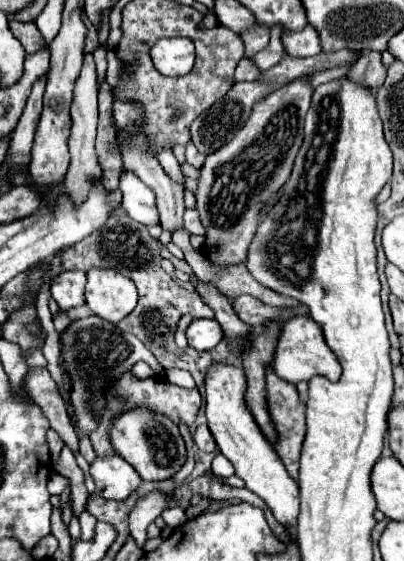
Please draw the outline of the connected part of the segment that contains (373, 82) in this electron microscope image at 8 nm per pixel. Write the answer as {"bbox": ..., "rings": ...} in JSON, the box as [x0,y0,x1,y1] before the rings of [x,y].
{"bbox":[347,52,387,90],"rings":[[[365,52],[355,66],[349,70],[347,76],[355,78],[357,82],[363,82],[365,86],[369,86],[371,90],[377,90],[381,86],[381,82],[385,80],[385,72],[387,68],[381,62],[381,52]]]}

